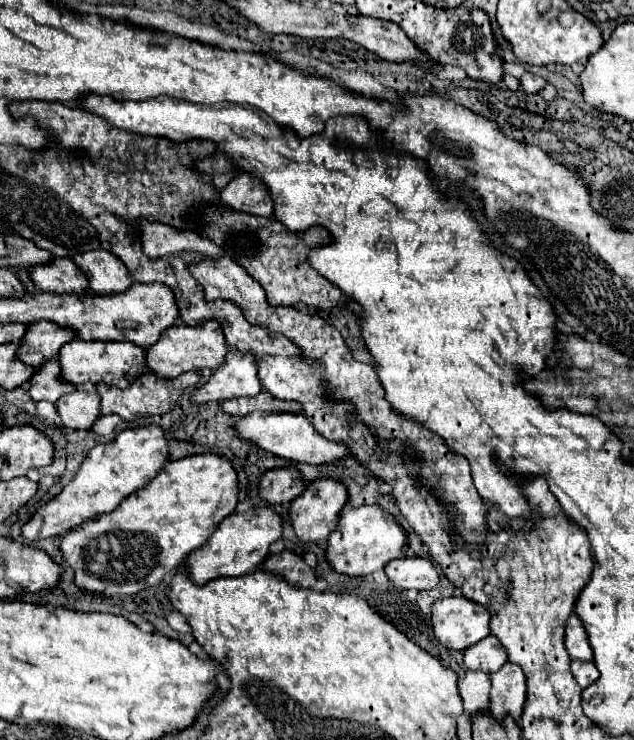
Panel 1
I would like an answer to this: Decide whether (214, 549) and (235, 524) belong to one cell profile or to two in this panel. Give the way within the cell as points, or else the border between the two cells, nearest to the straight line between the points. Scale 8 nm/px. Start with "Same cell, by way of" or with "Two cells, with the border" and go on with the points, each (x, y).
Same cell, by way of (226, 533)

